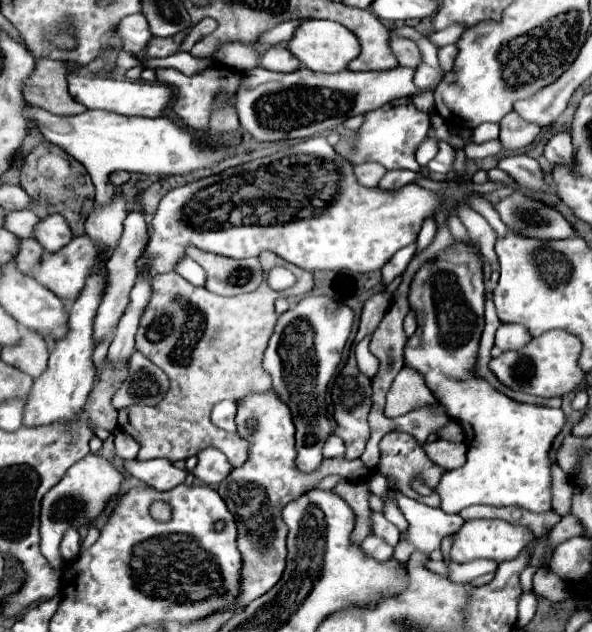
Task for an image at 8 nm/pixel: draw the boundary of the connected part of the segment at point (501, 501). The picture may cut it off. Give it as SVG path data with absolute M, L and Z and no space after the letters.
M455 244L439 260L425 264L411 284L409 304L417 310L417 332L405 344L405 366L415 368L423 374L427 388L437 398L437 402L445 408L447 416L463 426L467 445L467 461L459 470L449 470L441 476L437 484L437 494L441 498L441 510L447 514L457 514L459 510L475 504L489 506L517 506L535 514L551 510L551 460L549 448L555 436L561 432L565 424L565 414L561 408L549 408L539 404L519 403L505 394L497 392L487 380L477 376L477 350L483 332L483 304L485 304L485 286L483 286L483 270L481 256L477 246Z

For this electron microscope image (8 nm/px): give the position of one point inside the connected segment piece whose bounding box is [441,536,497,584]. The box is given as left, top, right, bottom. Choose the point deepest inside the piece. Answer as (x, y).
(458, 573)

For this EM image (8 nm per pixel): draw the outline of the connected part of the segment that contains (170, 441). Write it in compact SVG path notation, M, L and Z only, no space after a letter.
M175 272L153 276L151 284L153 284L153 296L151 296L151 304L147 306L139 322L135 348L143 352L147 358L151 358L151 362L157 364L169 376L171 390L157 406L127 408L125 410L127 422L123 422L123 430L141 444L141 452L137 454L139 460L165 458L165 460L177 462L177 460L195 456L199 450L207 446L213 446L221 450L233 466L241 466L247 460L247 442L239 438L237 434L217 428L211 422L211 410L221 400L241 400L249 392L265 392L271 388L271 376L267 376L267 372L263 370L263 354L277 320L273 302L279 296L285 296L285 292L275 292L269 286L259 286L251 294L223 298L207 292L205 288L197 288L189 284Z

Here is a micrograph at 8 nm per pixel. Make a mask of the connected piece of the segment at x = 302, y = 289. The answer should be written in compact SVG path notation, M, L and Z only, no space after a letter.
M293 264L289 266L289 270L295 274L297 282L295 282L295 286L293 286L293 288L289 288L291 292L287 290L287 296L289 296L289 294L293 294L293 296L297 296L297 294L307 294L307 292L313 288L313 276L311 276L309 272L303 272L303 270L295 268Z

